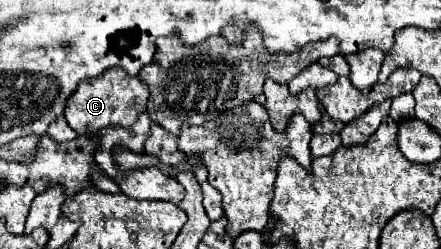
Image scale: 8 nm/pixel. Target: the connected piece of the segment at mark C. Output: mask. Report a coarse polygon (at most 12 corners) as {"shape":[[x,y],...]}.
{"shape":[[123,70],[81,82],[65,118],[77,134],[131,128],[147,84]]}

